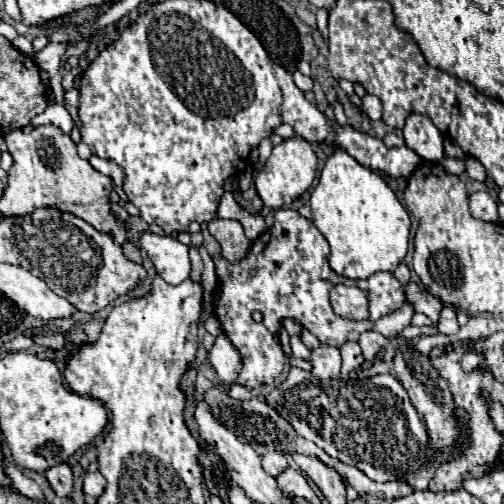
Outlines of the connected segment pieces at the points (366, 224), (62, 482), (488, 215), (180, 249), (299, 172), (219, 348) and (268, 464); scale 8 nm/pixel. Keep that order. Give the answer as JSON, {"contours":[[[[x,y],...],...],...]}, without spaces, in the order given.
{"contours":[[[[338,149],[324,165],[318,185],[310,195],[312,223],[330,243],[330,267],[350,279],[368,279],[380,271],[394,271],[406,251],[410,217],[386,181]]],[[[68,463],[54,465],[46,471],[46,479],[58,497],[70,497],[72,493],[72,469]]],[[[476,191],[470,195],[470,213],[476,219],[496,223],[498,221],[498,205],[486,191]]],[[[150,231],[140,233],[138,247],[148,253],[156,271],[170,285],[178,285],[190,277],[188,247],[170,235],[156,235]]],[[[296,135],[296,137],[284,139],[280,145],[276,145],[272,149],[270,159],[266,161],[264,169],[254,179],[254,187],[256,187],[264,207],[280,209],[282,205],[290,205],[304,191],[308,191],[314,177],[316,177],[316,153],[314,153],[312,145],[306,139]]],[[[216,337],[216,343],[208,353],[208,361],[214,367],[222,385],[230,387],[236,383],[242,369],[242,357],[228,337]]],[[[266,453],[262,457],[262,467],[264,467],[264,471],[268,475],[276,477],[276,475],[280,475],[288,467],[288,463],[286,463],[286,457],[282,453]]]]}

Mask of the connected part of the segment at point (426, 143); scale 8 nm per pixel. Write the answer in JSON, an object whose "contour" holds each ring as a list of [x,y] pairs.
{"contour":[[[412,113],[404,125],[404,141],[410,149],[414,149],[426,161],[440,161],[444,157],[444,135],[430,121],[428,115]]]}

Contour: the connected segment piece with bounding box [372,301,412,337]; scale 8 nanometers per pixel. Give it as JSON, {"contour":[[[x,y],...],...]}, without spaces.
{"contour":[[[406,301],[398,311],[380,317],[380,319],[374,323],[372,329],[378,331],[378,333],[382,333],[384,337],[394,337],[394,335],[398,335],[406,325],[410,325],[410,319],[412,319],[412,315],[408,315],[408,307],[410,307],[410,305],[412,305],[412,303]]]}

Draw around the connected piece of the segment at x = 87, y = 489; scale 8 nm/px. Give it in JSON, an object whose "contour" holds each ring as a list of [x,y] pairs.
{"contour":[[[86,473],[84,477],[84,495],[92,495],[92,497],[100,497],[104,493],[106,487],[106,479],[102,477],[102,473]]]}

